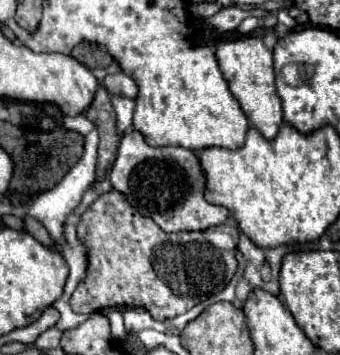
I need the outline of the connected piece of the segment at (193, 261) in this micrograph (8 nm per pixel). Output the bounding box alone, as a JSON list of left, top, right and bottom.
[70,192,238,320]

